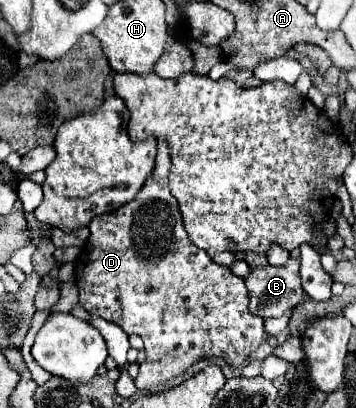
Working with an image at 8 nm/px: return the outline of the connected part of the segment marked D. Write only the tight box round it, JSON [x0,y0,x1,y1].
[75,140,265,392]

